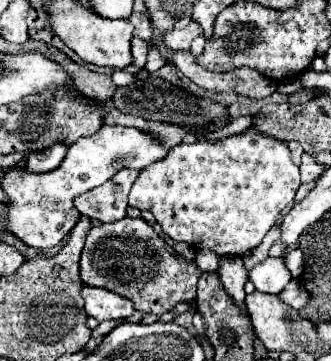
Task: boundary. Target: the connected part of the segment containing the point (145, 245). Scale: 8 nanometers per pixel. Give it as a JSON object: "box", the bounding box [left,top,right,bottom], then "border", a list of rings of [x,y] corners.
{"box":[80,216,202,316],"border":[[[128,216],[114,224],[90,228],[80,258],[80,278],[86,286],[112,290],[122,298],[132,300],[136,310],[156,316],[170,312],[178,302],[194,300],[200,274],[202,272],[194,262],[172,256],[166,250],[166,242],[148,222]]]}

